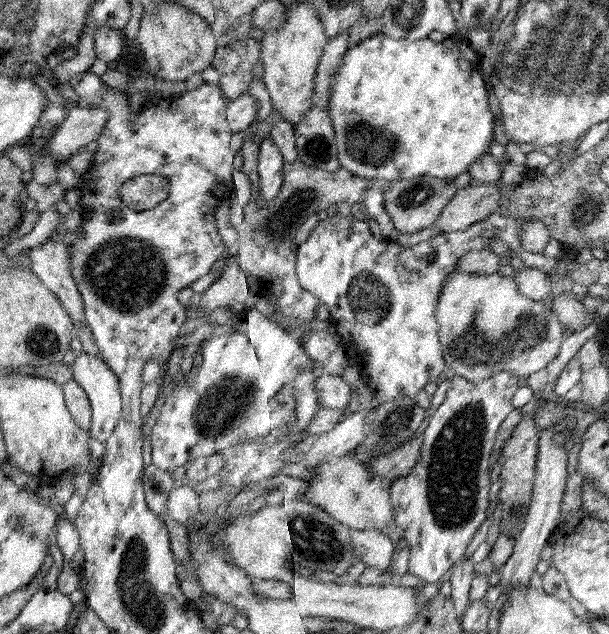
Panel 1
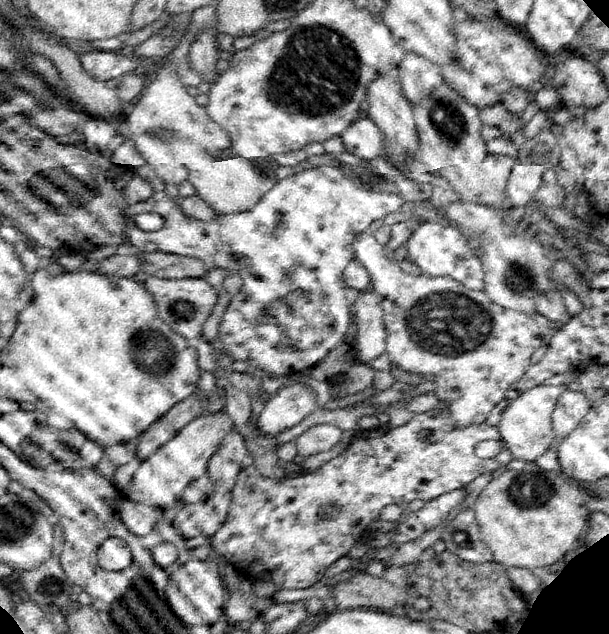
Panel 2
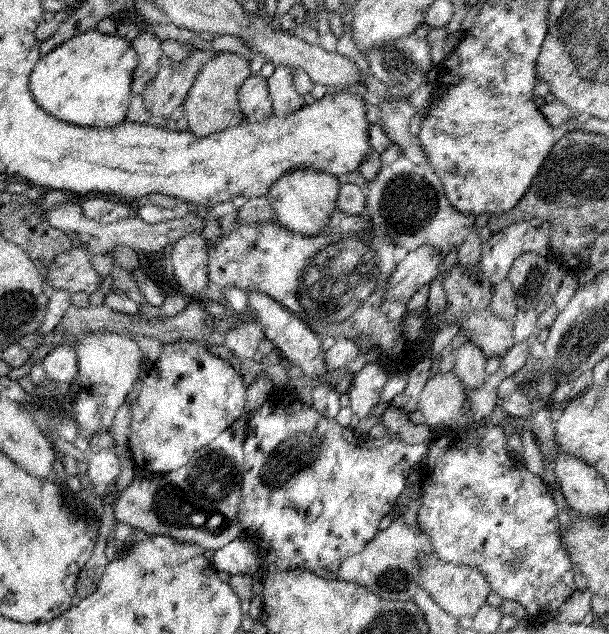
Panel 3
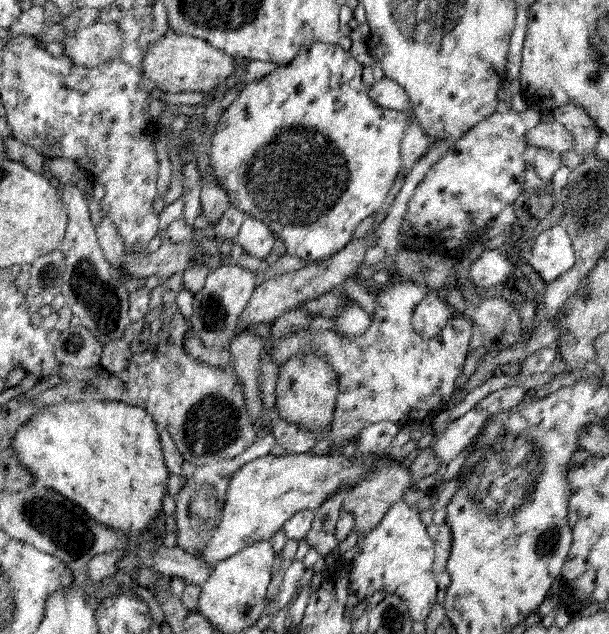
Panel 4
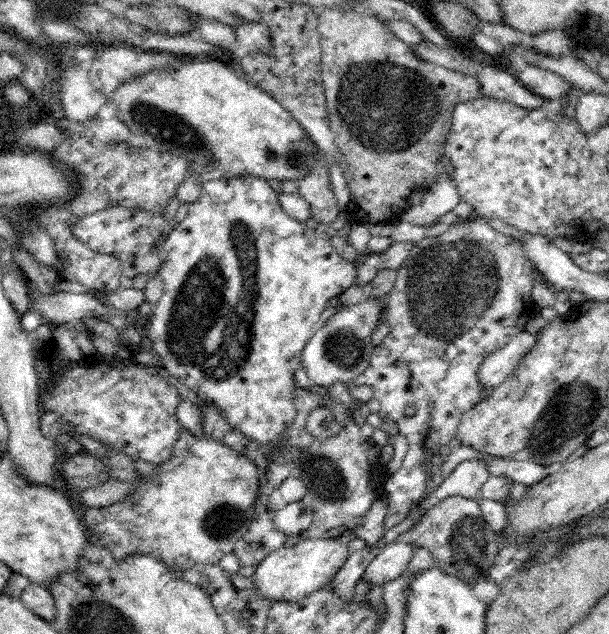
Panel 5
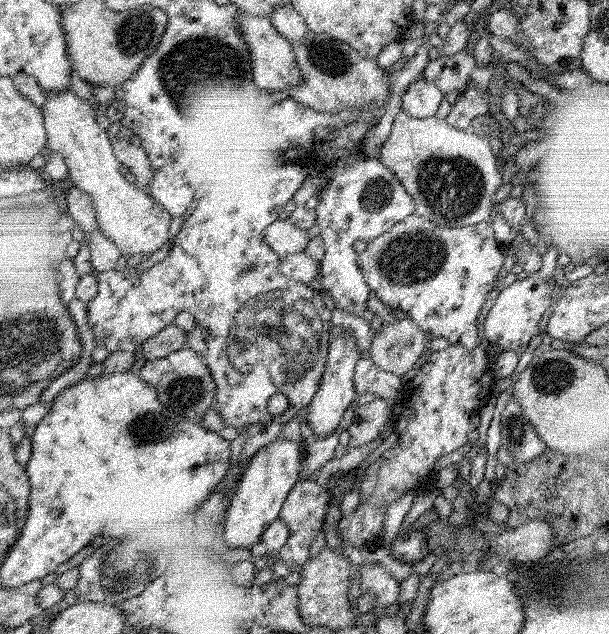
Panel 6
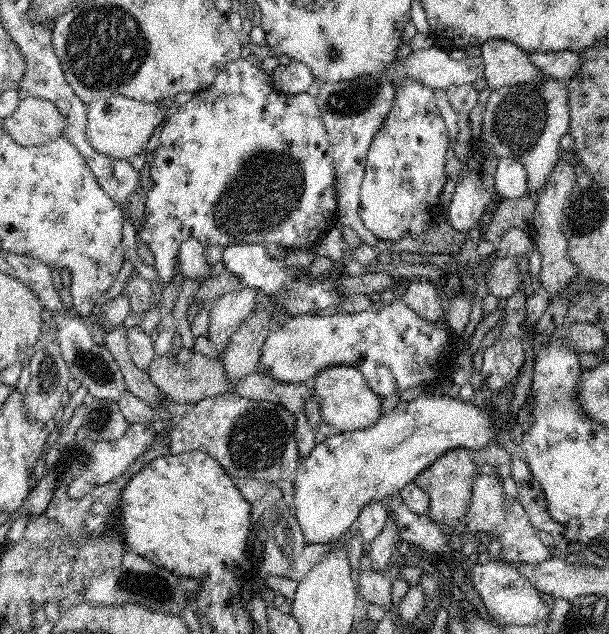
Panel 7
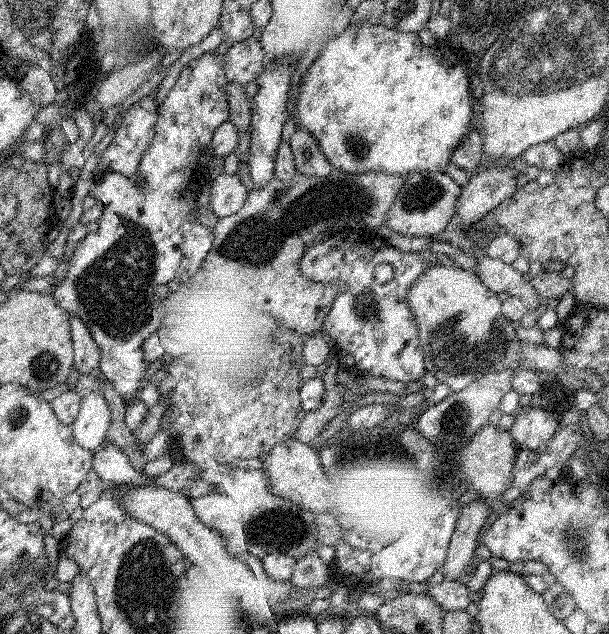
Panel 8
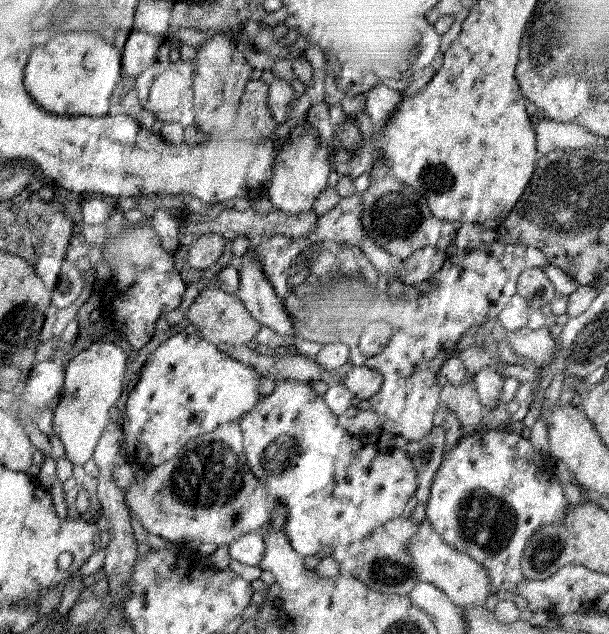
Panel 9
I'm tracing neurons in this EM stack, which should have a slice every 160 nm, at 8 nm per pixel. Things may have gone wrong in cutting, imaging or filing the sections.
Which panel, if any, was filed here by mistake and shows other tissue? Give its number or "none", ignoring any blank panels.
5

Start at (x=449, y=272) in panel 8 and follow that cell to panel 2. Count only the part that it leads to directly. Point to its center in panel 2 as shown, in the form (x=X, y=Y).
(x=189, y=151)

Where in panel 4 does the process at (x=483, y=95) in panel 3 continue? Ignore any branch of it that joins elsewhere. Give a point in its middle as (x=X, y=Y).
(x=109, y=457)

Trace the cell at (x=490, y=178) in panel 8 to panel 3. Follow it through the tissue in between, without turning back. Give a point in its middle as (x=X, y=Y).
(x=415, y=270)

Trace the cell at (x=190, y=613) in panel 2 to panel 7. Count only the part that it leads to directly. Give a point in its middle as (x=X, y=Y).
(x=446, y=482)

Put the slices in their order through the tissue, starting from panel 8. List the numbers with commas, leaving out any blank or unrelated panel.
8, 1, 2, 6, 9, 3, 7, 4

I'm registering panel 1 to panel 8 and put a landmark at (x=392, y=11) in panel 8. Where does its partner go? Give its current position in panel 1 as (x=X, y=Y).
(x=400, y=7)

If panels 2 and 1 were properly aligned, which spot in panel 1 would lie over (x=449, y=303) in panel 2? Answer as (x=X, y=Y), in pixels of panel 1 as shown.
(x=236, y=425)

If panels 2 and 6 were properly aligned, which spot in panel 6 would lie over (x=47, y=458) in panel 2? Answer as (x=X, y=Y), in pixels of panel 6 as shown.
(x=129, y=585)

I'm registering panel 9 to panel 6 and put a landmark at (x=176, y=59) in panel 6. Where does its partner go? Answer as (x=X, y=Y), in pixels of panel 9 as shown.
(x=500, y=527)

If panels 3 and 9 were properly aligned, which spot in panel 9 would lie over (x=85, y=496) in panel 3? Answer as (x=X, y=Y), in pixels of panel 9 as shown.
(x=72, y=500)

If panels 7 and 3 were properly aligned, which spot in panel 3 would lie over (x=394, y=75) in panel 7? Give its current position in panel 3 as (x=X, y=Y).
(x=138, y=510)

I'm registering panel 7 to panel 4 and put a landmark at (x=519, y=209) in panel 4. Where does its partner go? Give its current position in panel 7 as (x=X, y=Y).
(x=460, y=151)

